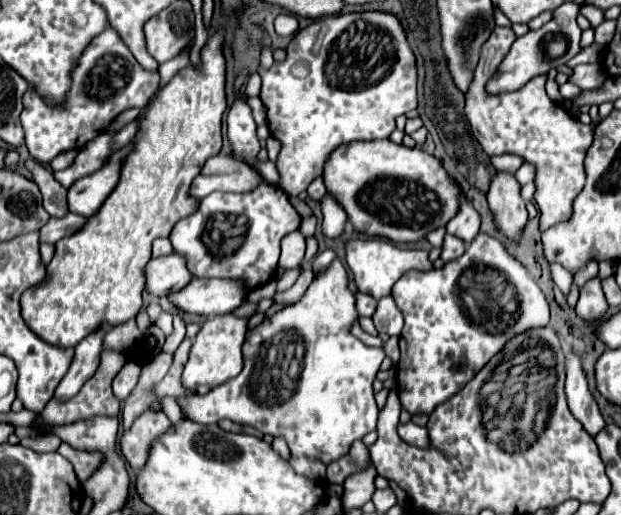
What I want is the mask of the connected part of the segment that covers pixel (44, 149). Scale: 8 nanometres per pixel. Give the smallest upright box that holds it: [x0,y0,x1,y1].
[20,27,158,163]

